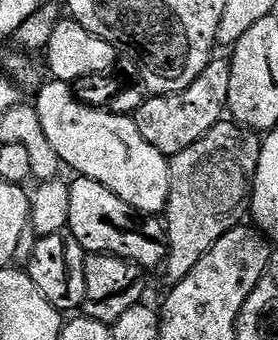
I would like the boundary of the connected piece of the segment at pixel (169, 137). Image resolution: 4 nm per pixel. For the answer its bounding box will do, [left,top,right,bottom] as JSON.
[132,58,232,157]

